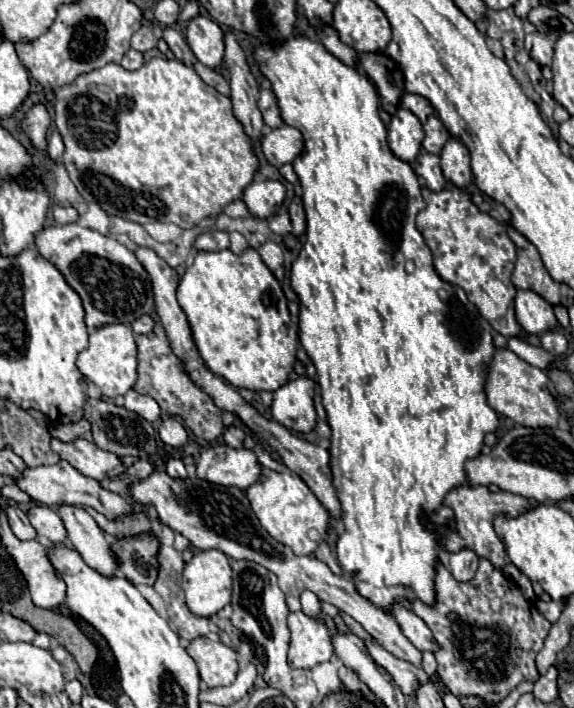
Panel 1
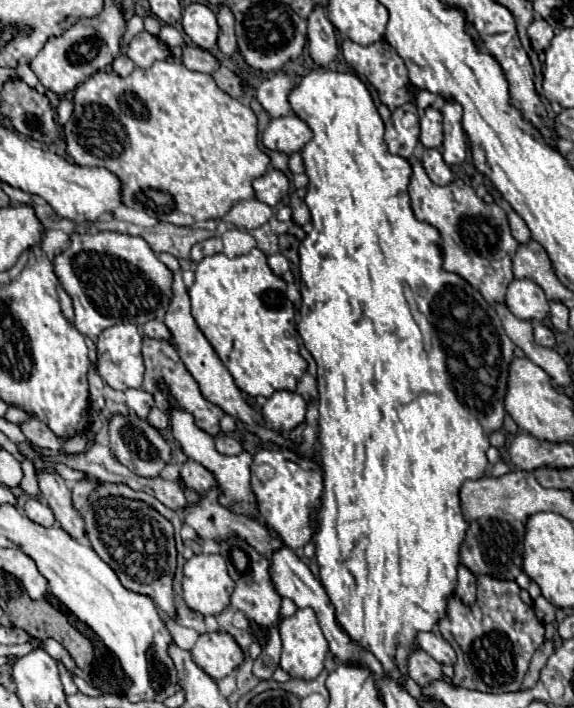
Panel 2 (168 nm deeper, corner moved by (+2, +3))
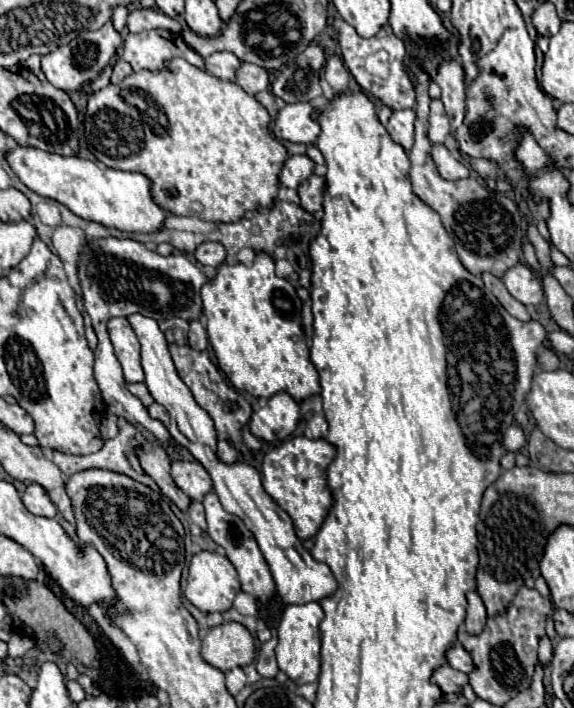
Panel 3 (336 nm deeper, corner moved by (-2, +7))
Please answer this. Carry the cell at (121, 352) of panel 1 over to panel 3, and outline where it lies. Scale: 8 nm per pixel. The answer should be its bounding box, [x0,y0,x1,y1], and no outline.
[108,317,144,383]

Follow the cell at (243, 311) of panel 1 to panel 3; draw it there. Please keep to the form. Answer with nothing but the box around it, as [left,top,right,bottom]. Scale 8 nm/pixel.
[202,251,320,401]

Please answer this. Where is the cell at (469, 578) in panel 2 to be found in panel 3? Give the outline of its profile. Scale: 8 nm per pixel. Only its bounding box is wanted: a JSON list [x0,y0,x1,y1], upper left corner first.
[464,591,488,633]

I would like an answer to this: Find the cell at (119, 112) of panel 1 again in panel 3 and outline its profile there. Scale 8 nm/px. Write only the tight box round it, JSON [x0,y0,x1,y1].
[84,59,288,223]

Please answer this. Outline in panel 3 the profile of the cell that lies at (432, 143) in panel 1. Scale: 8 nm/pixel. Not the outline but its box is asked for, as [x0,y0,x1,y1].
[428,99,450,143]

